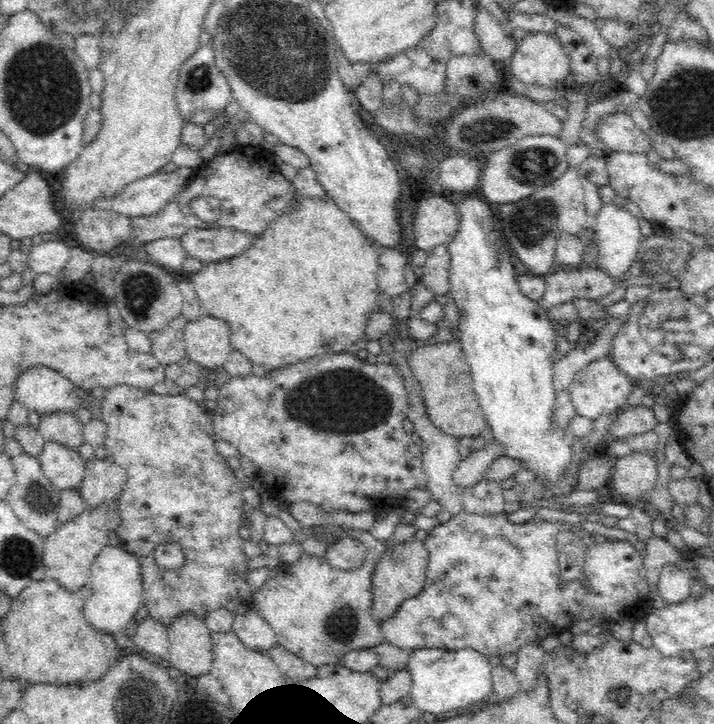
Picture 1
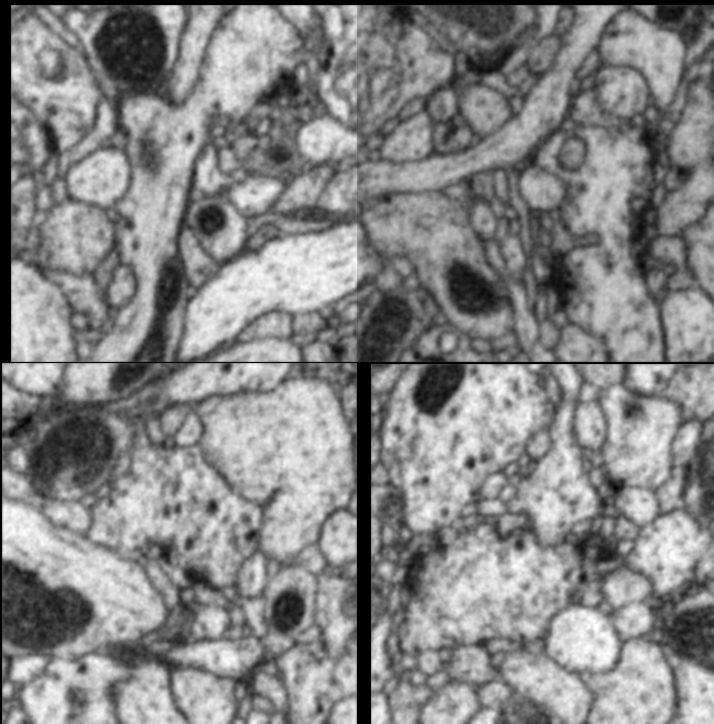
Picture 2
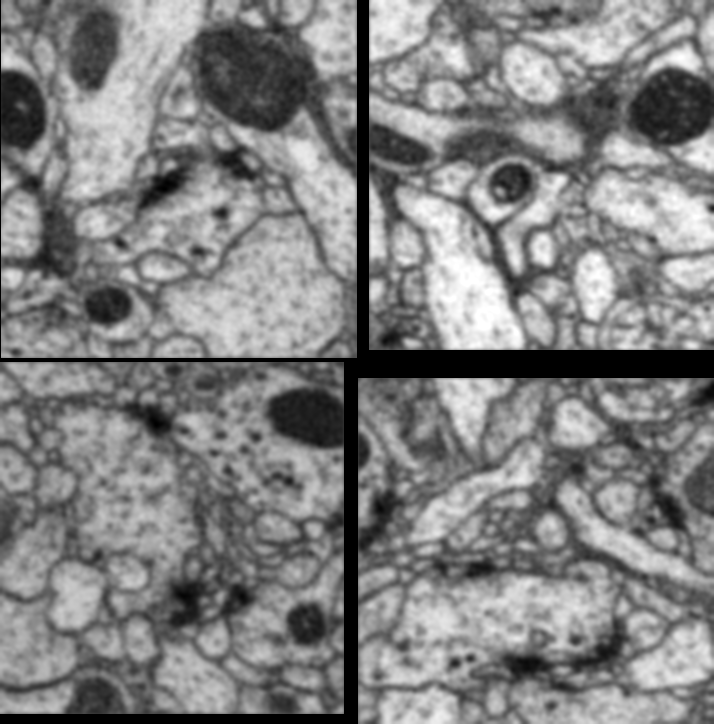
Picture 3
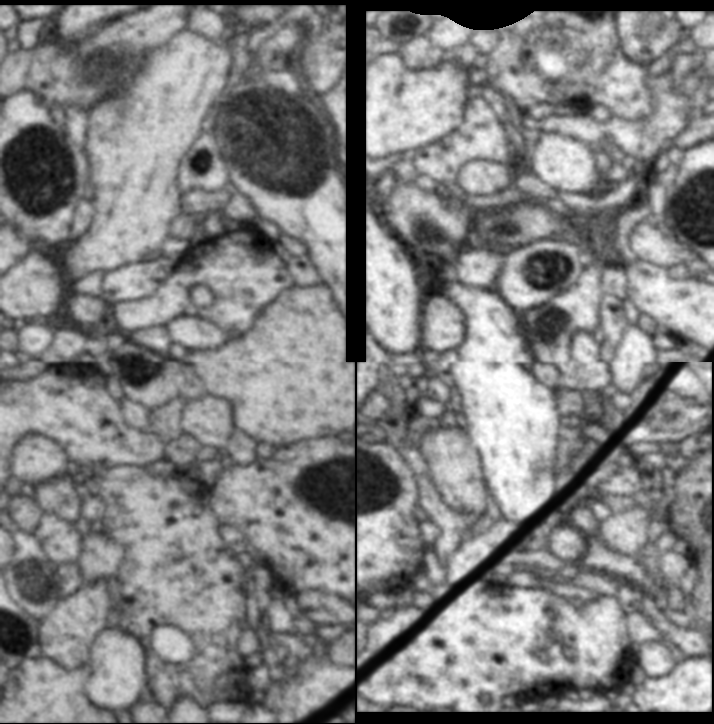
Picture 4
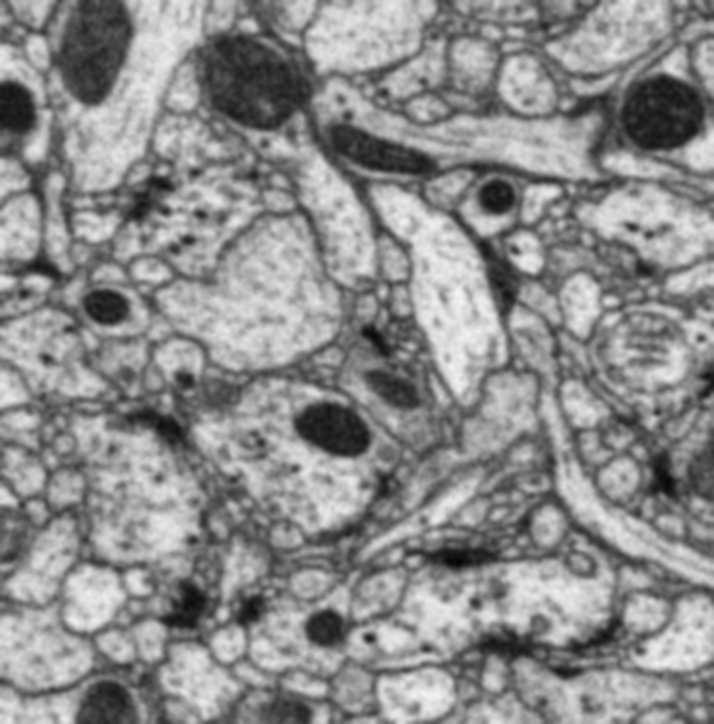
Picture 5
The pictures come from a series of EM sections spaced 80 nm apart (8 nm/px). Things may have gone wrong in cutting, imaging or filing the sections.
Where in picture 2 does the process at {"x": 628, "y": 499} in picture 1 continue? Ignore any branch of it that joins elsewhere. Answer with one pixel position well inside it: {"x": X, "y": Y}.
{"x": 486, "y": 110}

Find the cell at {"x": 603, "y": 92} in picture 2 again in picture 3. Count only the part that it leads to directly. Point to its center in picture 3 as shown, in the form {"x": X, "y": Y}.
{"x": 456, "y": 618}

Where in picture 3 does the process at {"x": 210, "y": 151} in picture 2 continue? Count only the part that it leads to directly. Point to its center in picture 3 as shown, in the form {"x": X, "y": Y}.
{"x": 541, "y": 214}

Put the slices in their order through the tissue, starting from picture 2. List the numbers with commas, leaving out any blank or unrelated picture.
2, 5, 3, 4, 1

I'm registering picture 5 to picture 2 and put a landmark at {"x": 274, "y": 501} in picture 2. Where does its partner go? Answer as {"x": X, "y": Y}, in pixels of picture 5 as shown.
{"x": 214, "y": 285}

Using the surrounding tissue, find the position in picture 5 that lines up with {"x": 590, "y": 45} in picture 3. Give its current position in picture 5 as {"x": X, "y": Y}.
{"x": 578, "y": 57}

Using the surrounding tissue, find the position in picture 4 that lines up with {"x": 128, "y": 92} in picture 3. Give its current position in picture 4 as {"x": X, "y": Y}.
{"x": 155, "y": 152}

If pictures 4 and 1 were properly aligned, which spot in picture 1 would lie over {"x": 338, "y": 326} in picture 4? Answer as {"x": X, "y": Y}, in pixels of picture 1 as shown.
{"x": 344, "y": 233}

